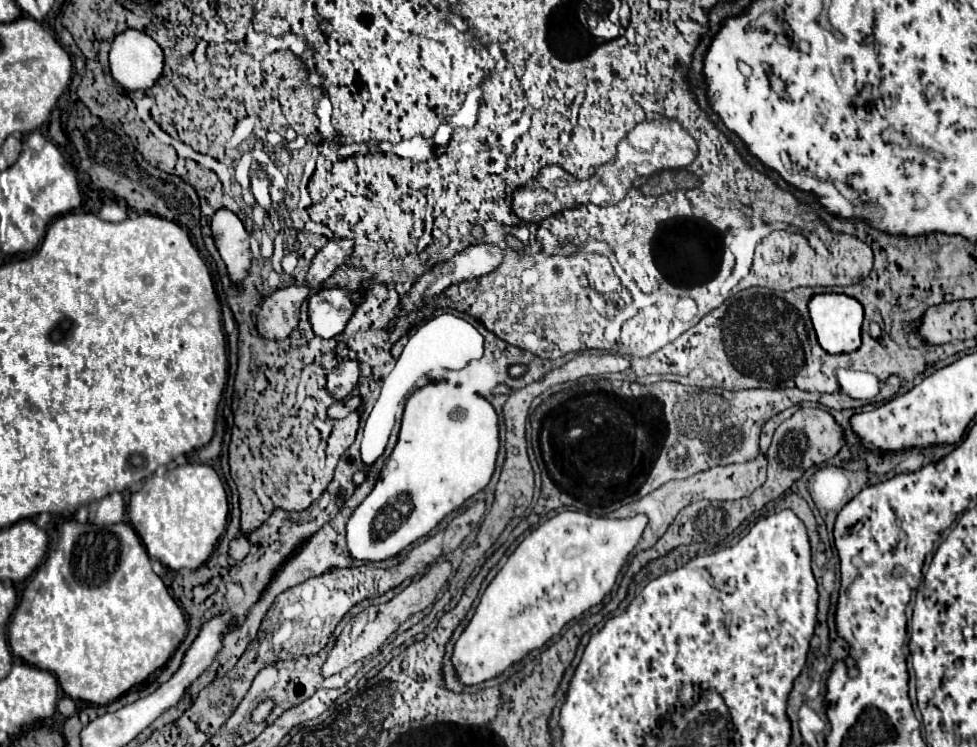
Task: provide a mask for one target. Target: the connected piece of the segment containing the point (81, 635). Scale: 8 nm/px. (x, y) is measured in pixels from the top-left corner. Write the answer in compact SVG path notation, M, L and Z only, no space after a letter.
M69 519L59 527L57 541L49 547L47 561L27 581L21 603L19 603L19 607L13 613L13 619L9 623L9 645L11 645L11 651L17 657L21 657L23 661L29 661L29 665L51 671L57 677L57 681L59 681L61 689L65 691L65 695L69 695L71 699L81 699L81 701L87 701L87 703L93 703L93 705L107 705L107 703L115 701L117 697L121 697L125 691L129 691L133 685L143 683L153 671L161 669L169 661L169 657L179 647L179 643L185 639L185 635L187 635L187 621L185 621L183 609L167 593L167 587L161 581L161 577L151 569L149 555L143 547L141 539L137 537L135 529L129 523L115 523L115 525L99 527L99 525L91 525L91 523L81 525L75 519Z

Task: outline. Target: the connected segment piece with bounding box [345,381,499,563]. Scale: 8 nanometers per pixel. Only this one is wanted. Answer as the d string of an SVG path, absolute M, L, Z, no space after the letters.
M447 381L417 389L403 413L399 441L373 491L347 521L347 551L355 561L385 561L423 539L443 517L479 493L495 471L499 451L497 413L483 397Z

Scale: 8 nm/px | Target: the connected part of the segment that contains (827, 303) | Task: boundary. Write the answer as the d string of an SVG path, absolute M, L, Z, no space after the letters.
M815 295L809 301L809 313L813 321L813 329L817 333L819 345L827 353L851 353L861 347L861 323L863 323L863 307L857 299L847 295Z

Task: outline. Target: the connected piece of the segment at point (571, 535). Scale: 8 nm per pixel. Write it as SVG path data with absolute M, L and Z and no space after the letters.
M561 511L531 531L489 583L473 619L455 643L453 665L461 683L479 685L497 677L529 651L547 643L565 623L599 605L613 589L645 525L645 515L607 519Z

